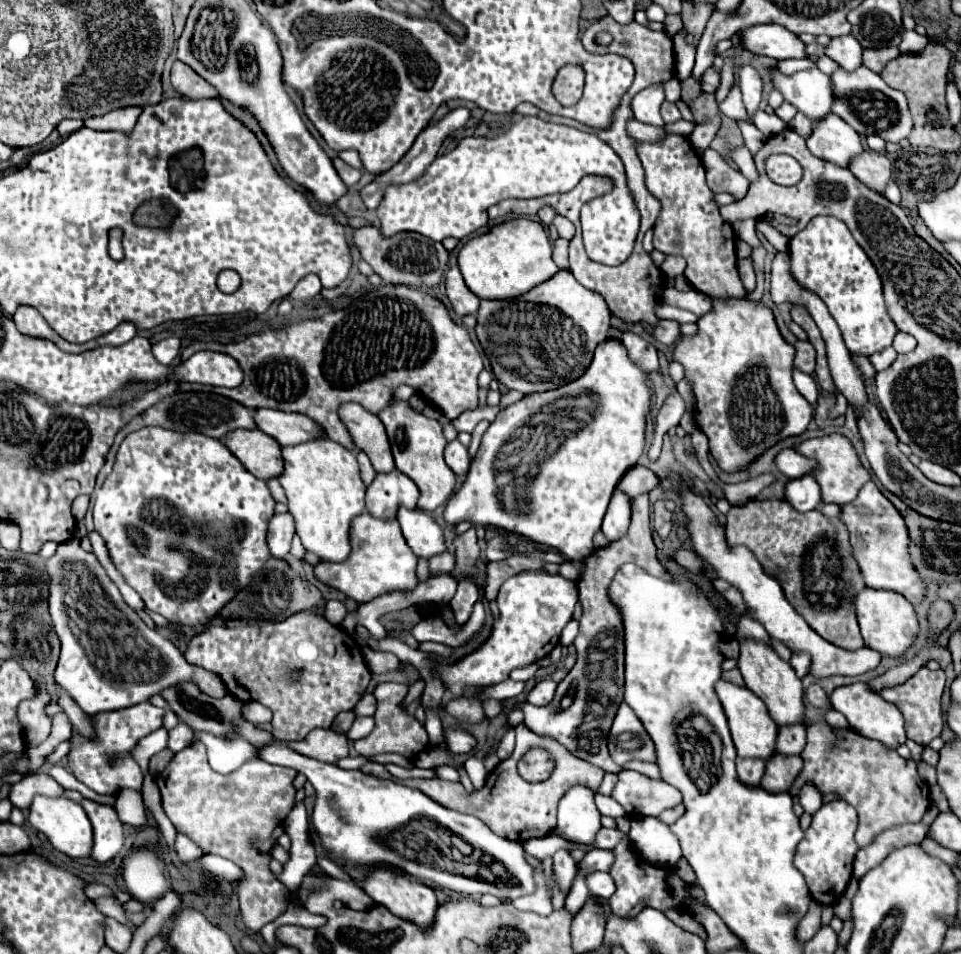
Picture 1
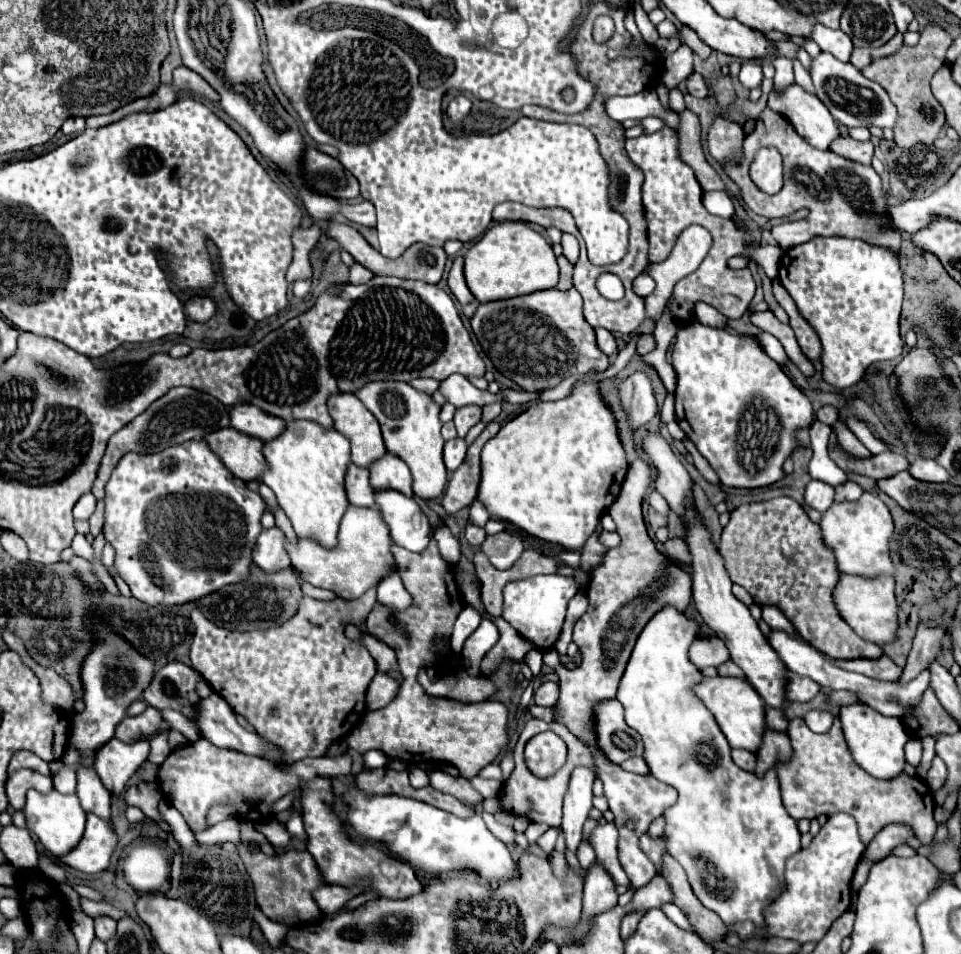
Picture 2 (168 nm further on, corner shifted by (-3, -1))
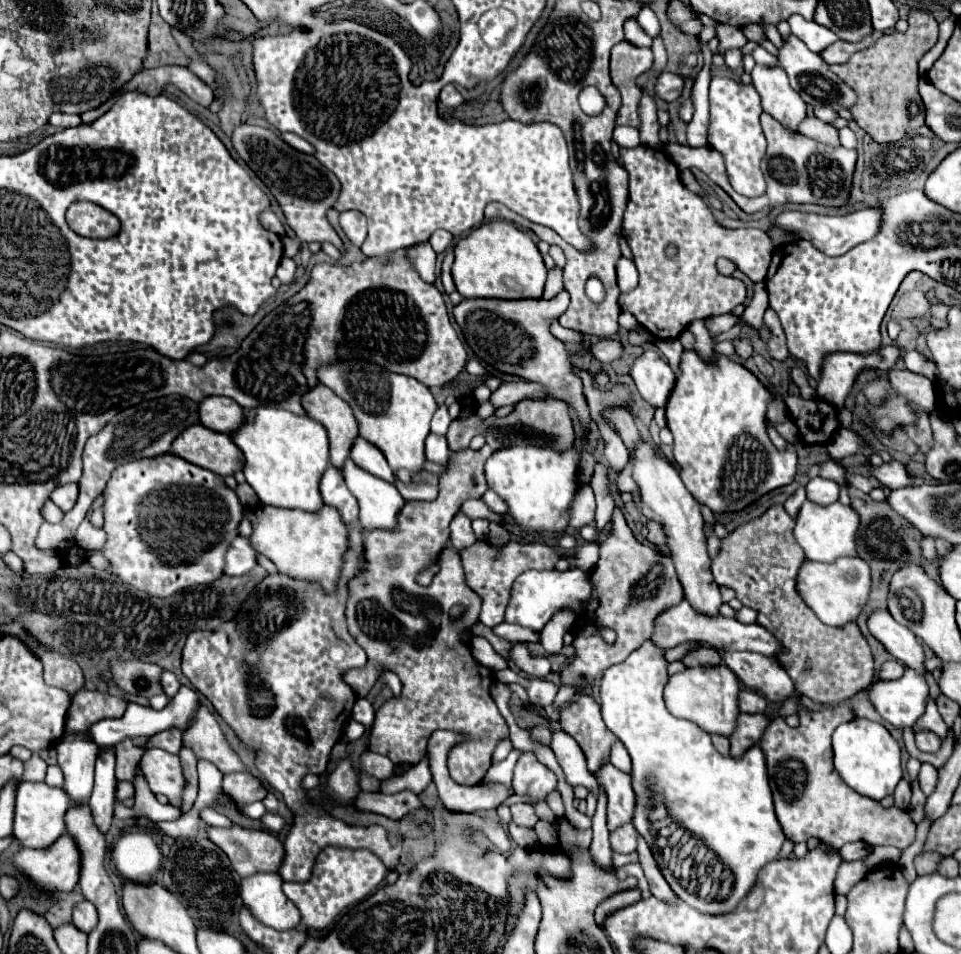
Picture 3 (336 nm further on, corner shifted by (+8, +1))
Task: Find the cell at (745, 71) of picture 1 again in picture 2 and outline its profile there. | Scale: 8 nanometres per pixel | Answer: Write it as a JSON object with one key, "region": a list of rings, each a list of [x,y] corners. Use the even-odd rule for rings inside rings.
{"region":[[[752,60],[742,62],[742,70],[740,70],[738,78],[740,78],[742,86],[746,86],[748,90],[752,90],[752,88],[760,88],[760,86],[762,86],[762,80],[764,80],[760,62],[758,62],[758,60],[756,60],[756,62],[752,62]]]}

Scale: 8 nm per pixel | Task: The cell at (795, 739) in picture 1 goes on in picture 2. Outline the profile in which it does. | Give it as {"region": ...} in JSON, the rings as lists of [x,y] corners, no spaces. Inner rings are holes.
{"region":[[[766,708],[766,726],[774,732],[786,732],[788,730],[788,718],[784,716],[782,710]]]}

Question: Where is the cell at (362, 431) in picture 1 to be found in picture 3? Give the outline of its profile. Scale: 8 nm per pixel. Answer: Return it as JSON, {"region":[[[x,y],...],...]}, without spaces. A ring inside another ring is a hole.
{"region":[[[317,384],[309,392],[303,394],[301,406],[307,416],[321,422],[329,436],[329,458],[331,464],[341,468],[341,462],[349,456],[353,440],[357,438],[357,422],[347,402],[337,398],[333,390],[323,384]]]}

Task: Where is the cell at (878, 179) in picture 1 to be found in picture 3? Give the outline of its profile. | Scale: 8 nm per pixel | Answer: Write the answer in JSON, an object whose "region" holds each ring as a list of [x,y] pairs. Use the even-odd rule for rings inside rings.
{"region":[[[807,114],[807,118],[799,124],[799,134],[803,136],[809,136],[817,142],[825,142],[825,144],[831,144],[831,146],[839,146],[839,136],[837,136],[837,130],[831,126],[831,124],[825,124],[821,120],[817,120],[813,114]]]}

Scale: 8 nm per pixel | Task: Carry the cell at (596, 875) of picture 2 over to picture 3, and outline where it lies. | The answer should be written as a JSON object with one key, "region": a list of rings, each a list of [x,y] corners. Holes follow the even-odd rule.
{"region":[[[599,786],[599,800],[597,800],[597,810],[593,820],[593,842],[591,842],[591,854],[595,858],[595,862],[601,868],[607,868],[607,864],[611,864],[611,848],[609,848],[609,830],[607,830],[607,796],[603,792],[603,788]]]}

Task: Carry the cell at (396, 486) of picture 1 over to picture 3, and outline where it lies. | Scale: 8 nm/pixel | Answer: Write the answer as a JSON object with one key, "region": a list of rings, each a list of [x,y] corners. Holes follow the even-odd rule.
{"region":[[[355,438],[349,456],[359,468],[367,470],[369,474],[373,474],[385,482],[393,482],[393,472],[391,472],[389,464],[385,462],[385,456],[381,454],[381,450],[377,450],[377,446],[365,442],[363,438]]]}

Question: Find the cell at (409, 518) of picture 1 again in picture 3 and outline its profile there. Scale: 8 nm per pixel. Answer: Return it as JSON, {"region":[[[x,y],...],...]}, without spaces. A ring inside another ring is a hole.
{"region":[[[351,458],[345,460],[341,472],[345,486],[359,502],[361,526],[367,530],[397,528],[397,514],[401,514],[405,502],[397,488],[361,470]]]}

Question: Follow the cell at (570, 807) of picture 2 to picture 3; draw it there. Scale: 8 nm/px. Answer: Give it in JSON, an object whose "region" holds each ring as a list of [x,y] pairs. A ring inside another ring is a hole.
{"region":[[[561,730],[553,732],[549,748],[557,756],[557,762],[561,764],[565,778],[571,786],[579,786],[579,784],[581,786],[595,786],[597,784],[597,780],[587,770],[587,762],[585,762],[581,748],[577,746],[577,742],[569,734],[565,734]]]}

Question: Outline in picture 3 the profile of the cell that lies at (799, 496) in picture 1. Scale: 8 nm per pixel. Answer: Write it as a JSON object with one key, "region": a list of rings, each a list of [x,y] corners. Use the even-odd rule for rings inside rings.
{"region":[[[813,478],[809,480],[807,484],[807,498],[811,502],[817,502],[821,506],[827,506],[827,504],[833,504],[837,502],[839,498],[839,484],[833,482],[833,480],[827,480],[827,478]]]}

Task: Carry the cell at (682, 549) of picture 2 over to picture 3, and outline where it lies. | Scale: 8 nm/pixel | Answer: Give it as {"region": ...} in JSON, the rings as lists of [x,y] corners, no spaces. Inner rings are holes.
{"region":[[[647,520],[647,528],[649,528],[647,540],[649,540],[651,544],[655,544],[655,546],[663,546],[663,544],[667,542],[667,538],[665,538],[665,532],[661,530],[659,522],[655,522],[655,520]]]}

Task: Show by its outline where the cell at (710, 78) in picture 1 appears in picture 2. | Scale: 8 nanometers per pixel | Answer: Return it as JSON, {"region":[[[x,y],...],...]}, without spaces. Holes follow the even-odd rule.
{"region":[[[692,74],[688,78],[688,92],[696,98],[706,98],[708,96],[708,86],[706,86],[706,80],[700,76],[700,74]]]}

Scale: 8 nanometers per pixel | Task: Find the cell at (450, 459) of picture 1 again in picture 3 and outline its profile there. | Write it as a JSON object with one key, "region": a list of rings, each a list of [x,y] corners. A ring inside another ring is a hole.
{"region":[[[431,432],[425,440],[425,456],[431,462],[447,462],[451,454],[449,454],[449,446],[447,446],[445,436]]]}

